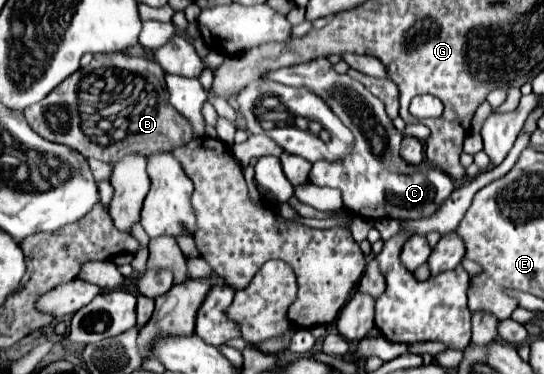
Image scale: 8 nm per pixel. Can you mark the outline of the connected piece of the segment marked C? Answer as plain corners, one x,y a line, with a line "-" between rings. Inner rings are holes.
317,58
305,64
281,68
265,74
265,78
287,86
311,88
311,92
321,96
355,136
353,150
343,160
315,162
309,174
311,184
341,190
343,204
351,214
365,220
417,220
431,216
439,208
439,204
453,192
453,180
441,168
435,168
425,160
415,166
407,164
401,158
399,146
403,136
393,126
391,118
385,114
381,100
371,96
371,92
357,80
337,74
327,62
327,58

